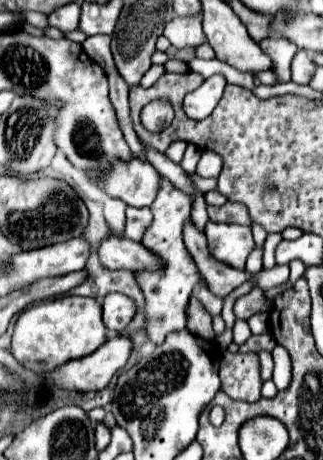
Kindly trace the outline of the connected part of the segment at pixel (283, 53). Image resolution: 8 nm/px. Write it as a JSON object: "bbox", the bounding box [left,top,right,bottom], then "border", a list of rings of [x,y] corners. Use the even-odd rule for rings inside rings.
{"bbox":[260,37,298,83],"border":[[[266,37],[260,41],[260,47],[262,51],[266,51],[266,55],[274,59],[274,73],[278,75],[280,83],[290,81],[290,61],[298,47],[294,47],[294,43],[284,37]]]}

